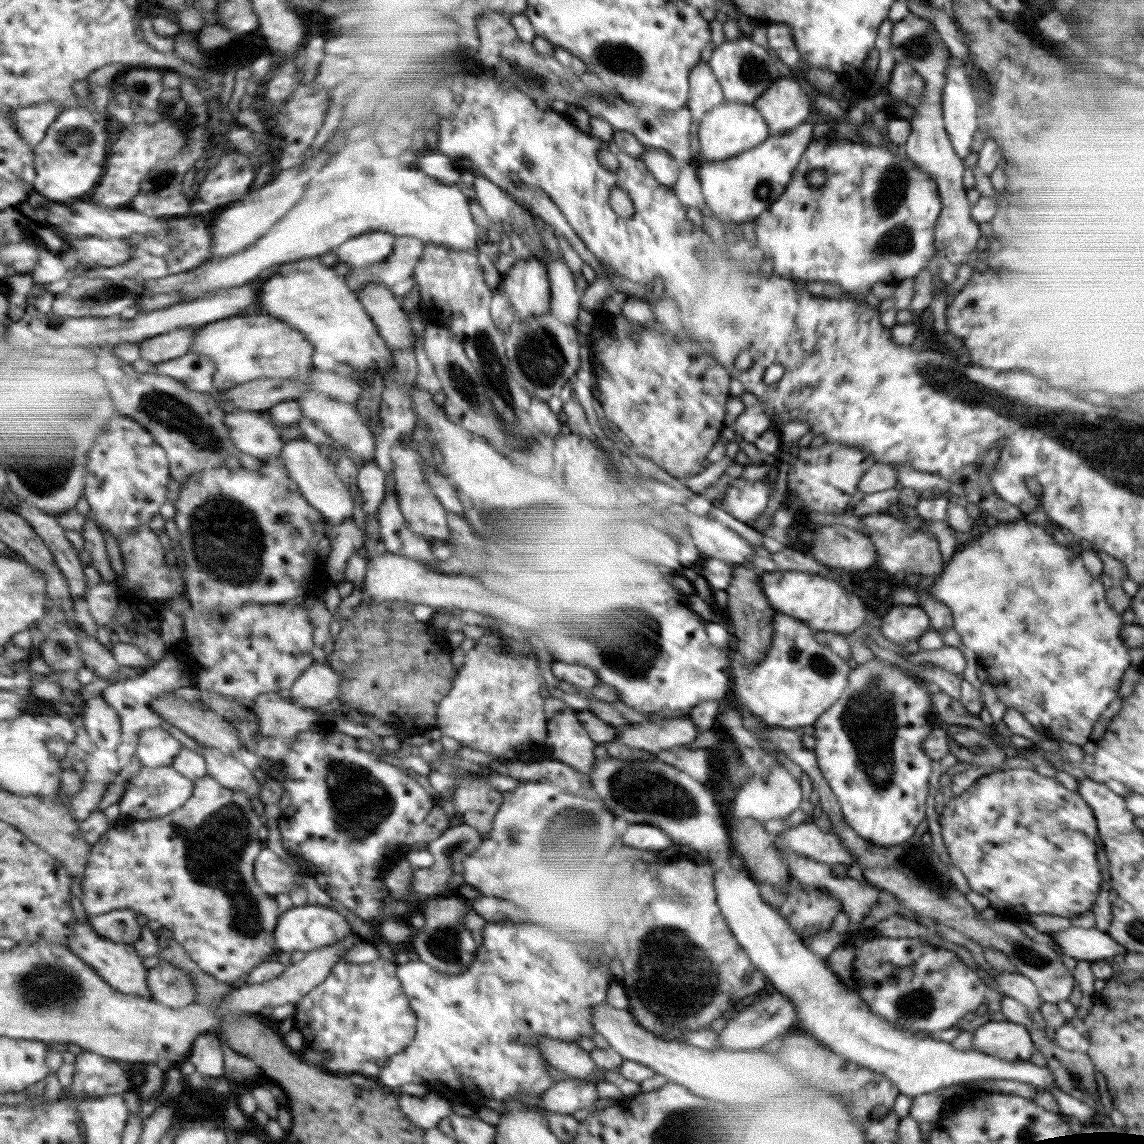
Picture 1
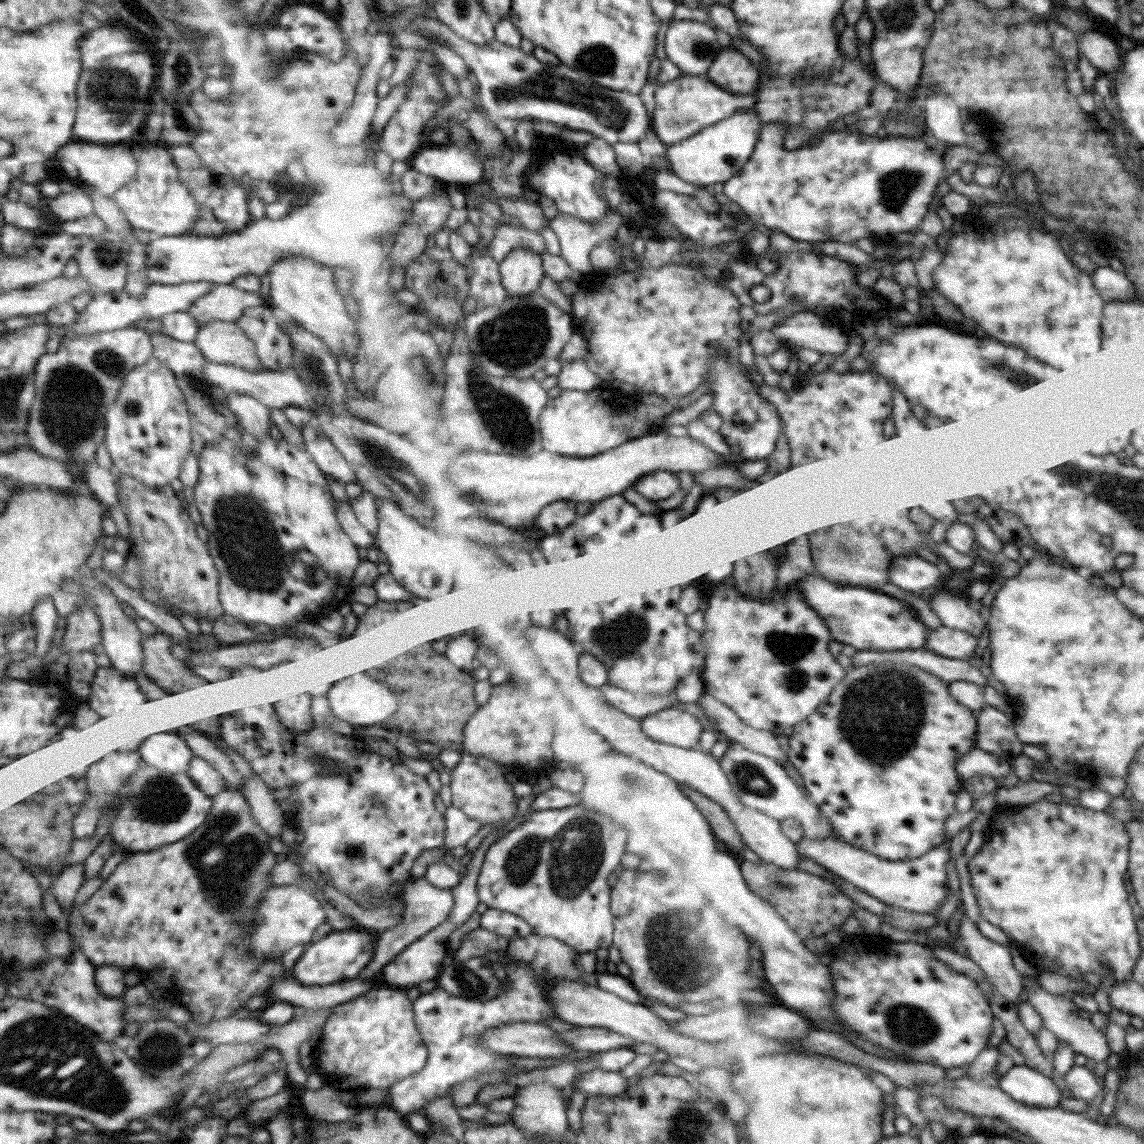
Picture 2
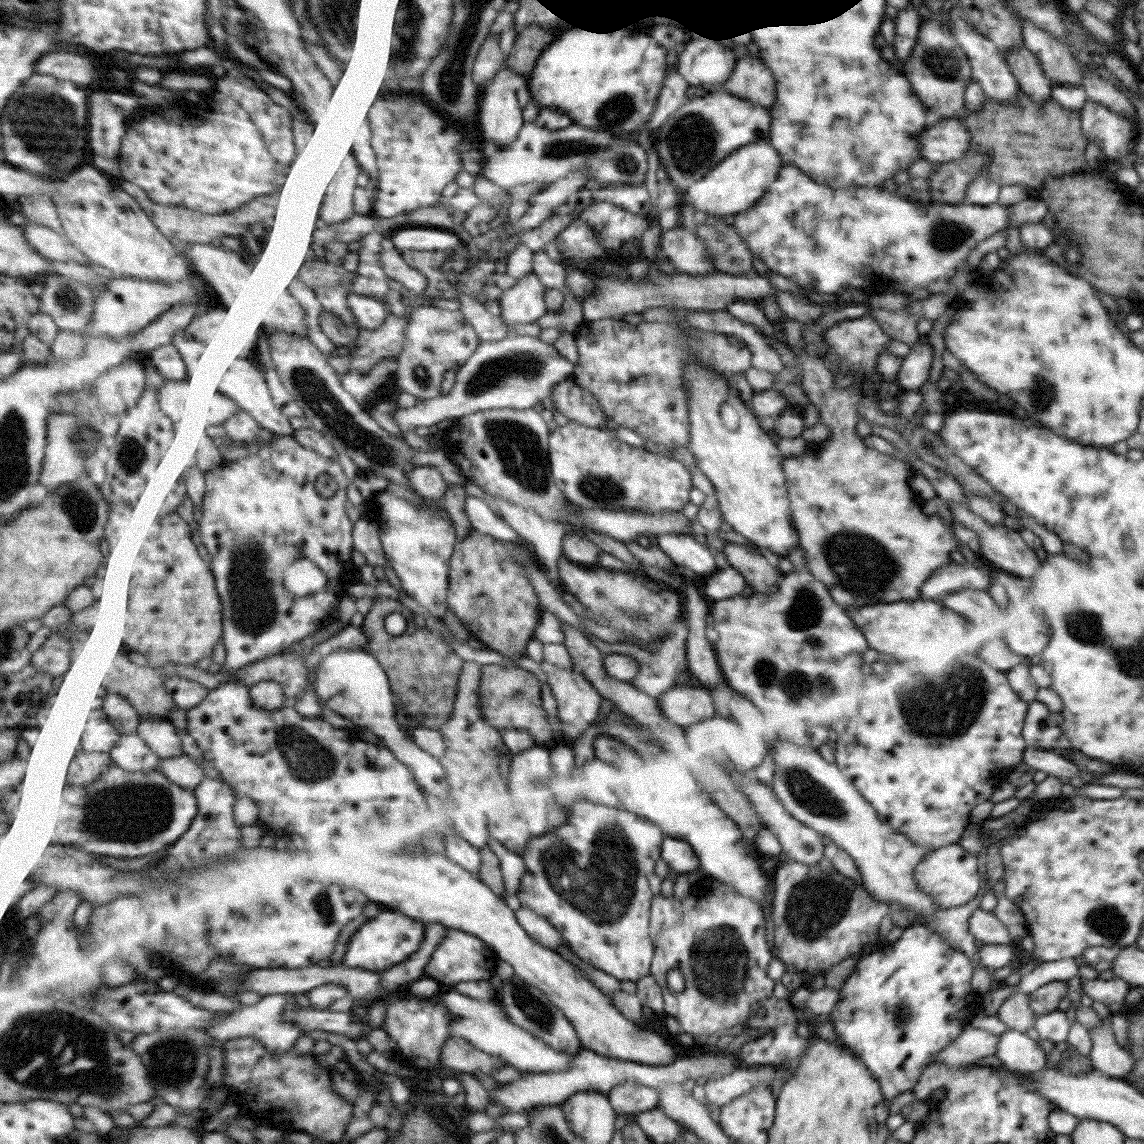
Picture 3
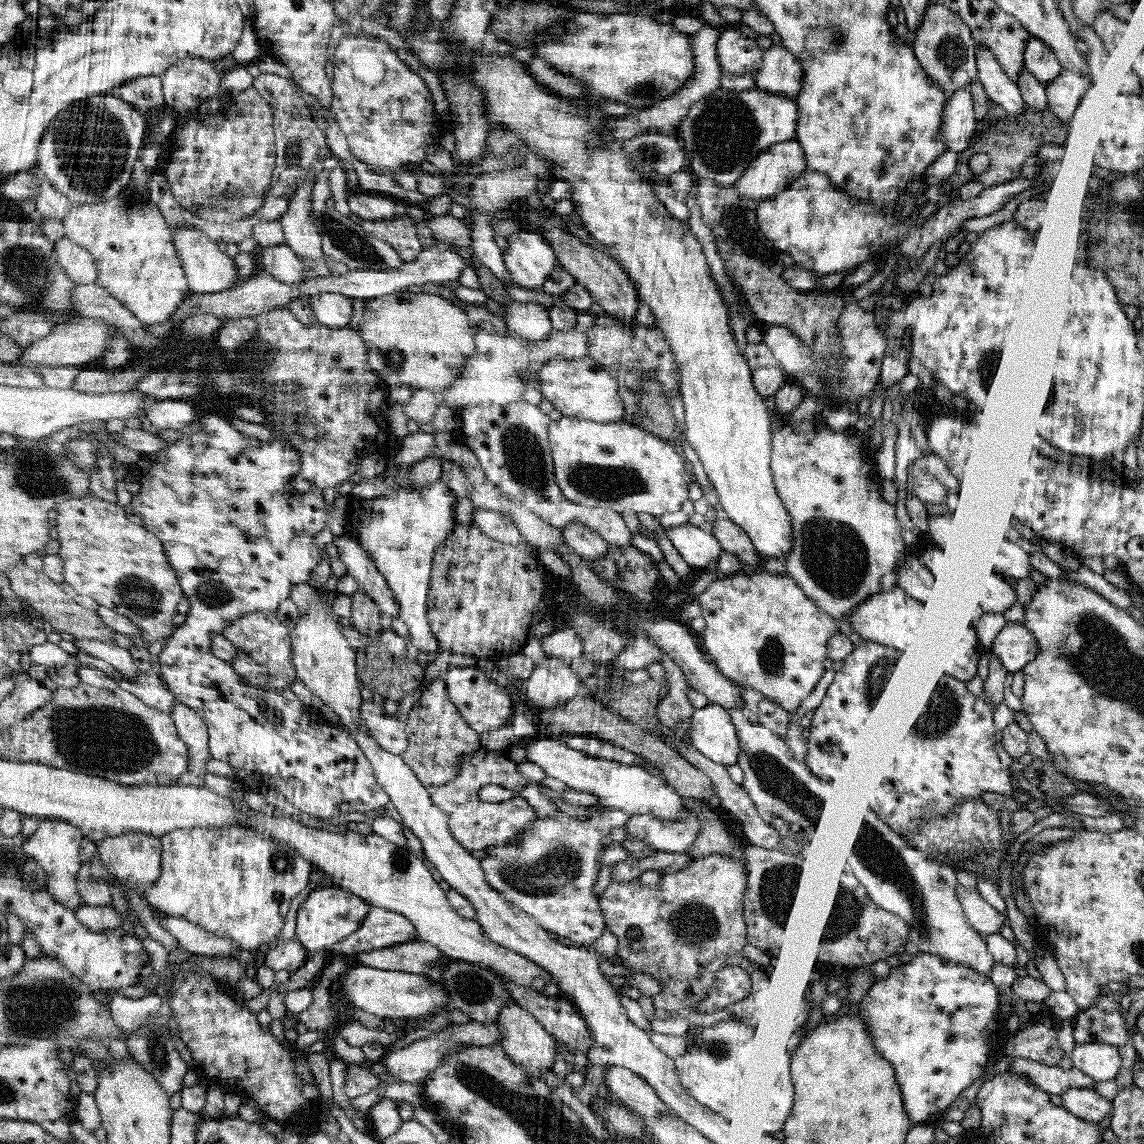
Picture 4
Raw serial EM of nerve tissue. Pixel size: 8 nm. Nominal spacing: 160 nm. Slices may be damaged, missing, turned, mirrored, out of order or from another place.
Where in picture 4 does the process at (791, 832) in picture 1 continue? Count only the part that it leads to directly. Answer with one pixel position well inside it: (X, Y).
(982, 917)

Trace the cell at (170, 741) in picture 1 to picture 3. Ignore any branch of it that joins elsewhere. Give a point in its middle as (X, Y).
(130, 751)

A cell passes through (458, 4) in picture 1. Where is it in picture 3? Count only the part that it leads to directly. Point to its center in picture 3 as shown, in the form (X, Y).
(490, 62)

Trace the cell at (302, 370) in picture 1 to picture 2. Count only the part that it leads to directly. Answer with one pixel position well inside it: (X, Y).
(275, 343)

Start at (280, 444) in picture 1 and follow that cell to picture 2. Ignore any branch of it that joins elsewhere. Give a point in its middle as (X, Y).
(253, 416)

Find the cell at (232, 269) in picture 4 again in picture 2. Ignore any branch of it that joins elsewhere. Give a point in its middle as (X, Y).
(307, 291)

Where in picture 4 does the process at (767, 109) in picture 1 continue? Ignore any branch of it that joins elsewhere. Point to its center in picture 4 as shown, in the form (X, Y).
(781, 73)

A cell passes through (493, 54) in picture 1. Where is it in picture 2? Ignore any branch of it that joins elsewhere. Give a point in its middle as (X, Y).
(461, 8)

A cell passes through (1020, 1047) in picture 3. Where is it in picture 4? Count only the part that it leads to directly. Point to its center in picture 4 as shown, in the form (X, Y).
(1087, 1105)

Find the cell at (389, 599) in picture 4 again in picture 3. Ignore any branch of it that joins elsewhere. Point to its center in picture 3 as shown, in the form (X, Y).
(366, 537)

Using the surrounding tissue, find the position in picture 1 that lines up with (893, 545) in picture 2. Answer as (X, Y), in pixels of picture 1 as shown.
(859, 532)

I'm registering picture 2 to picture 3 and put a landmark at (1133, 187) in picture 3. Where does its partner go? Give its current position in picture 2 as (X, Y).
(1094, 116)

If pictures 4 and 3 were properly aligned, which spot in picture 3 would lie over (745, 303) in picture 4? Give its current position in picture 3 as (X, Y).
(731, 314)

